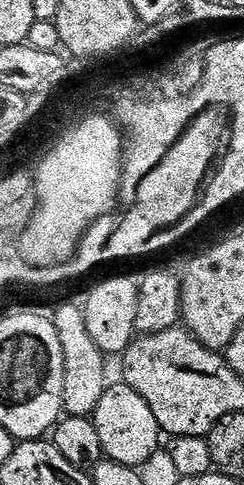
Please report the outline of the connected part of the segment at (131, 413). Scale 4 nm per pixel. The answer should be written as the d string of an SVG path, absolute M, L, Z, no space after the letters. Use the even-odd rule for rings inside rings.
M118 383L110 384L106 388L103 399L99 399L99 407L91 414L91 420L95 431L99 431L99 443L101 452L108 460L134 467L143 466L158 451L163 440L163 434L159 423L155 423L155 414L143 395L135 391L129 385Z

